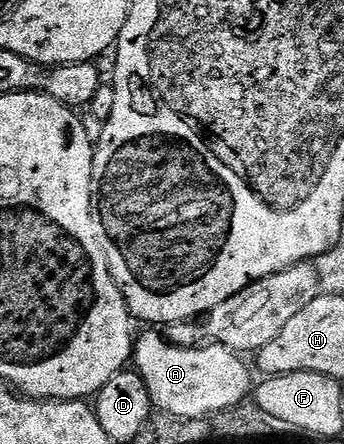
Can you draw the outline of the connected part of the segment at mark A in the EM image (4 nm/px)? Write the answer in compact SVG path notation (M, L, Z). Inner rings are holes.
M149 331L136 338L133 346L132 364L135 372L141 376L143 383L147 383L149 398L160 412L170 413L176 417L207 417L211 413L218 413L224 409L233 409L250 396L249 369L244 365L242 358L232 349L225 348L220 343L206 343L200 347L182 347L174 345L172 341L161 337L160 332Z

